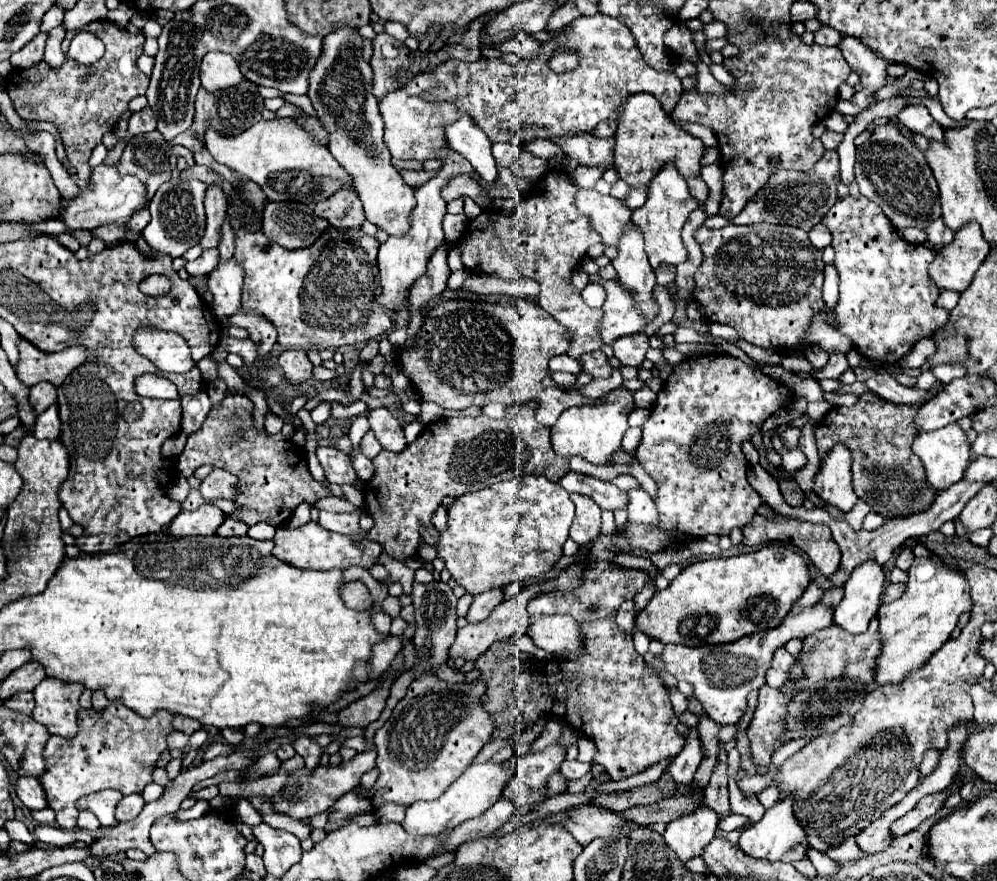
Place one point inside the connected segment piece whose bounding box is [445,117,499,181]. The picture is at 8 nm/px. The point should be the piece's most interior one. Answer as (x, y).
(465, 137)

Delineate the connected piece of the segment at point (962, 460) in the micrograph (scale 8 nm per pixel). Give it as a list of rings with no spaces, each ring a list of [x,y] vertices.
[[[949,423],[947,427],[935,431],[921,431],[913,441],[913,453],[923,461],[929,485],[935,489],[949,489],[955,481],[963,479],[963,473],[971,459],[971,443],[967,441],[967,433],[957,423]]]

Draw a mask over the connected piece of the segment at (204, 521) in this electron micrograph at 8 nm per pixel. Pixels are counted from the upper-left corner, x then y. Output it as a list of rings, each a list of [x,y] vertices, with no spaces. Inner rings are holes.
[[[203,505],[197,511],[181,511],[167,527],[171,537],[187,535],[213,535],[225,521],[225,515],[215,505]]]

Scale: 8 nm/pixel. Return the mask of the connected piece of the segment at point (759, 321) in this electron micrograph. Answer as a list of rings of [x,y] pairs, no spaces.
[[[755,223],[745,227],[727,225],[723,229],[701,227],[697,233],[697,243],[703,251],[703,265],[695,273],[695,301],[703,307],[705,315],[713,323],[725,323],[739,331],[739,335],[757,347],[781,347],[793,349],[803,343],[813,315],[823,311],[821,287],[823,287],[823,263],[809,239],[807,231],[795,227],[781,227],[769,223]]]

